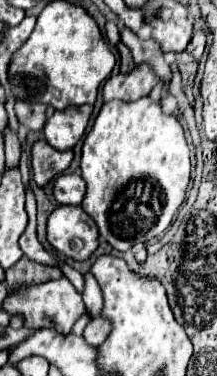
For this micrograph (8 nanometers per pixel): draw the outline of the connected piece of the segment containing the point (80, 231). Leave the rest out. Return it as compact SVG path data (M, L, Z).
M63 205L47 221L47 241L65 257L85 261L99 245L99 231L81 207Z

